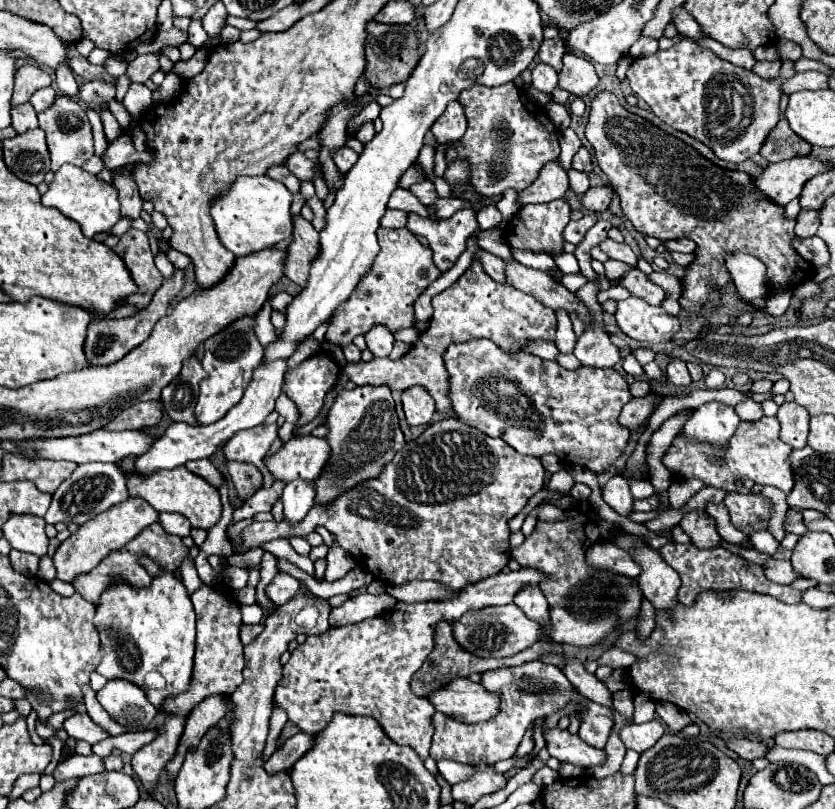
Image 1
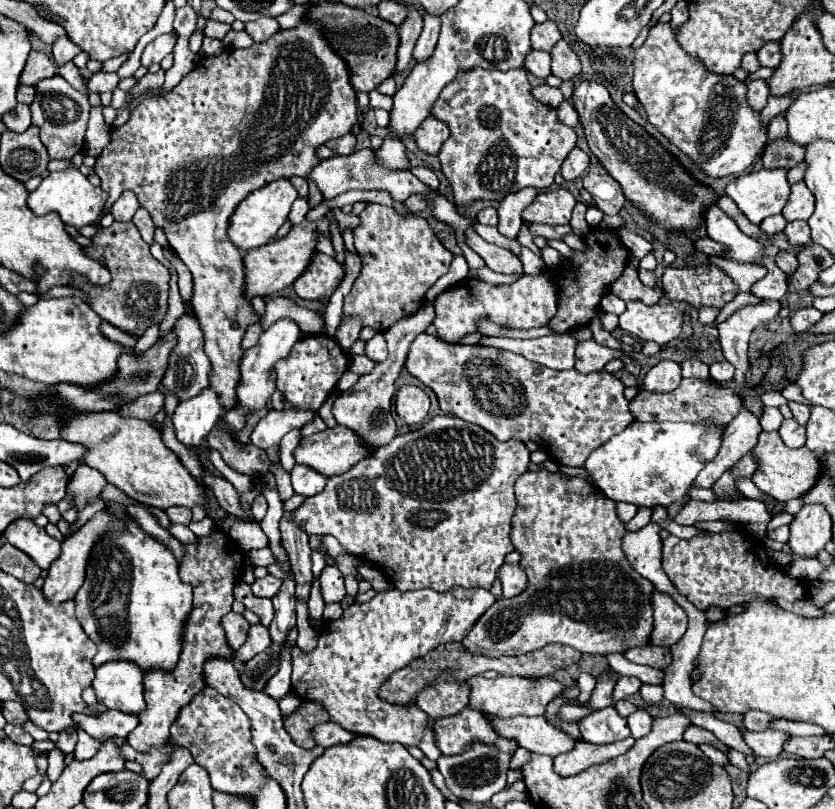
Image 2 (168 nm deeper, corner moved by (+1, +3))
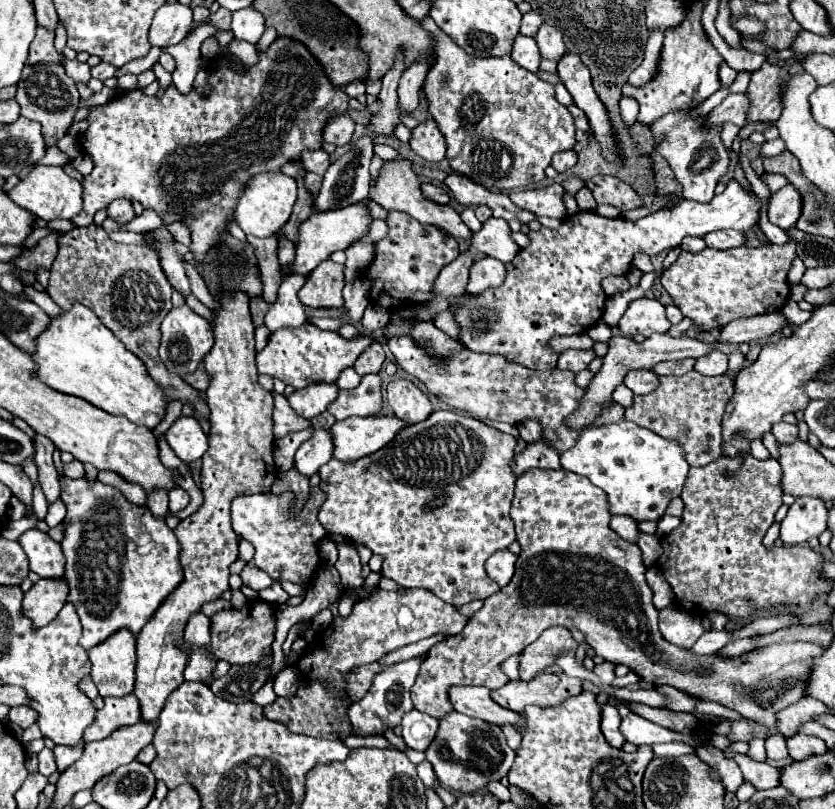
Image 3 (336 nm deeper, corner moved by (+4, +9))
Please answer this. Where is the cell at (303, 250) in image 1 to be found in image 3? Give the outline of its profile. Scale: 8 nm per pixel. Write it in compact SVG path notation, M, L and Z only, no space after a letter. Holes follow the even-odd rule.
M326 260L308 274L306 284L298 292L298 298L304 306L310 308L342 308L344 284L344 266Z

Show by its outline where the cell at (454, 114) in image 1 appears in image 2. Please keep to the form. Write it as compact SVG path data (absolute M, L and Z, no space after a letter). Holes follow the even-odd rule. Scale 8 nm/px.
M427 118L415 132L417 146L427 154L437 154L443 142L449 138L449 126L439 118Z

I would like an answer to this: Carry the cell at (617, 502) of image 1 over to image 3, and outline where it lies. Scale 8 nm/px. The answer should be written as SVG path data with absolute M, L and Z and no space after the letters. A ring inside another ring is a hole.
M614 516L610 520L610 528L624 540L636 544L638 542L638 528L636 528L636 522L630 518L630 516Z

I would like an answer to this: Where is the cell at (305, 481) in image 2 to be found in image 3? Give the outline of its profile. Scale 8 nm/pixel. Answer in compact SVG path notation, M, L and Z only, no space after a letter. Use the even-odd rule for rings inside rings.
M314 430L312 438L306 440L296 452L296 468L304 476L312 476L320 470L322 464L330 462L332 458L332 432L330 430Z

